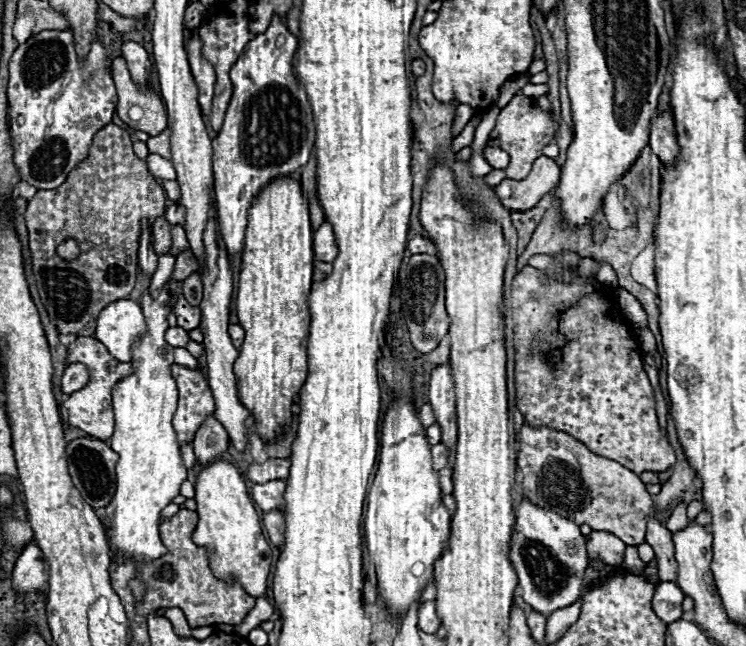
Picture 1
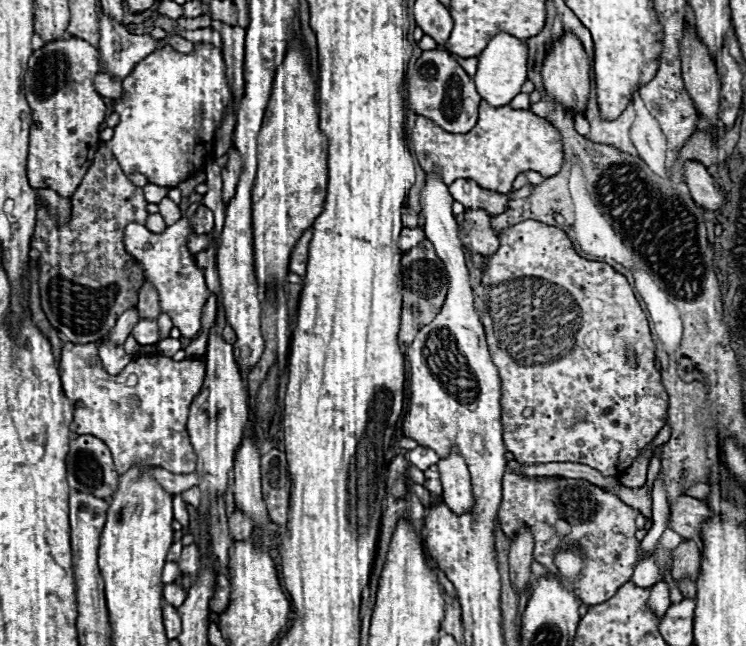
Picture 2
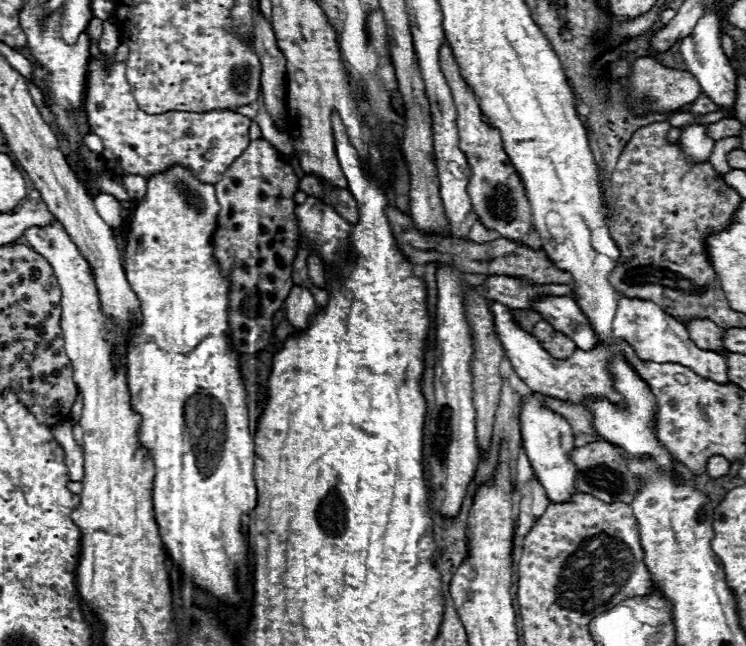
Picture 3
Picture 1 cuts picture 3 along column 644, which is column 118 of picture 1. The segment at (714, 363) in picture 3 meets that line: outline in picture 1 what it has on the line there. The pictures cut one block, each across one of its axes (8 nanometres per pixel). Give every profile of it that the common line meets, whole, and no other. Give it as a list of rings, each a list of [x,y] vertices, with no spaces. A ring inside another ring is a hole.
[[[128,298],[108,304],[96,324],[96,338],[116,356],[120,362],[132,360],[132,344],[146,334],[146,320],[138,302]]]

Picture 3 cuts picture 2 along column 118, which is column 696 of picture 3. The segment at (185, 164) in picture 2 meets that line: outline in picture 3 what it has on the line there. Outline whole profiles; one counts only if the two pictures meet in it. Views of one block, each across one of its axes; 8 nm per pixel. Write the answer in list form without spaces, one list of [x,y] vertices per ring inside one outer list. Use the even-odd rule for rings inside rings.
[[[700,92],[700,96],[692,102],[688,112],[692,112],[692,114],[710,114],[710,112],[716,112],[716,110],[718,110],[718,106],[704,92]],[[690,124],[686,128],[682,128],[682,134],[678,138],[680,148],[684,150],[684,154],[692,160],[692,162],[708,162],[712,148],[714,148],[714,140],[706,134],[706,124]]]

